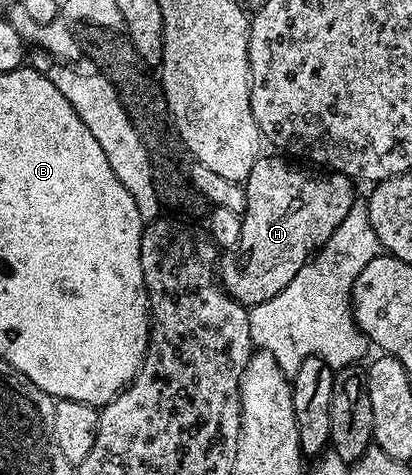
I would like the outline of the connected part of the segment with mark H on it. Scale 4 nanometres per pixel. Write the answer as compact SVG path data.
M261 155L257 163L253 163L253 171L249 171L246 180L249 186L249 200L245 210L245 240L238 247L224 252L217 261L219 284L234 301L244 307L265 303L289 286L290 281L301 271L303 265L308 263L312 254L320 250L337 231L337 227L357 200L356 182L345 174L316 171L314 168L304 167L302 164L279 157Z

